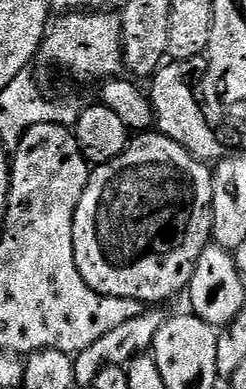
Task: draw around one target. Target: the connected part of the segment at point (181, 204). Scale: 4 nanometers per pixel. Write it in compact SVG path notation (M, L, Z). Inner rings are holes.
M140 132L129 141L121 154L106 164L95 167L89 173L88 183L82 192L82 200L74 212L74 260L78 264L78 272L82 272L82 280L91 290L102 296L111 298L133 298L145 304L164 304L167 298L176 293L187 291L188 281L192 278L194 268L198 264L198 256L208 247L212 238L212 197L214 196L214 170L209 163L196 158L182 144L170 140L159 132Z

